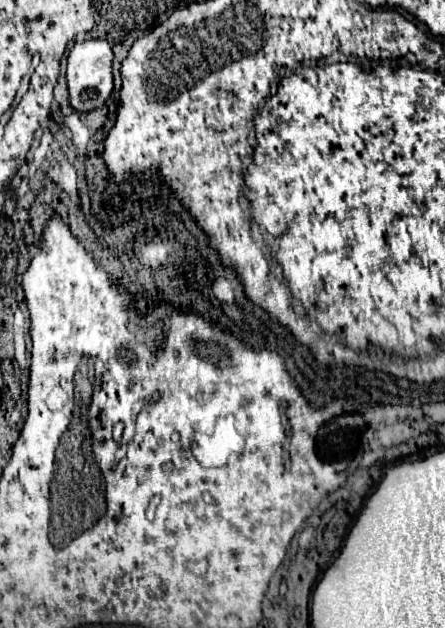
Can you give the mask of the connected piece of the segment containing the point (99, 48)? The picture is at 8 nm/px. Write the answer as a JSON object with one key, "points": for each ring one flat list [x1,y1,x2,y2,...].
{"points":[[85,40,73,46,67,58,67,84,75,110,87,112,105,104,113,92,113,50,107,40]]}

